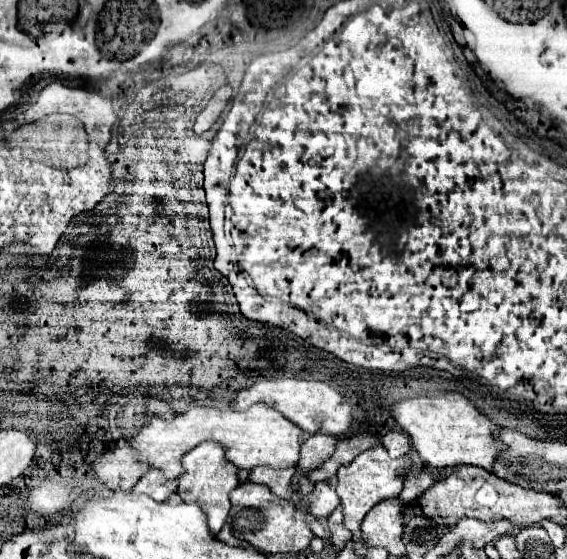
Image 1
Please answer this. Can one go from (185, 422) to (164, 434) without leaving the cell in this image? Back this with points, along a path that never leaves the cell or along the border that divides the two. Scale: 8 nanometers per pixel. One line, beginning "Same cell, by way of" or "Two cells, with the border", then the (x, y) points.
Same cell, by way of (178, 435)

